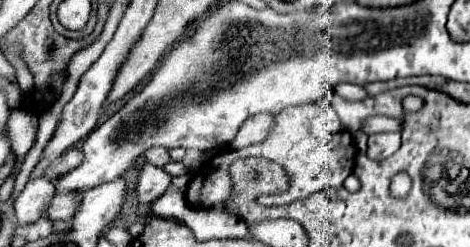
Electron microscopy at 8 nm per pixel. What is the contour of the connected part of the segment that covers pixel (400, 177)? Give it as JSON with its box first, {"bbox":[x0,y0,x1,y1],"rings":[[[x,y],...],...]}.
{"bbox":[390,171,412,199],"rings":[[[402,171],[402,173],[398,173],[398,175],[392,177],[392,183],[390,183],[390,195],[396,197],[396,199],[404,199],[404,197],[408,195],[410,187],[412,187],[412,179],[410,179],[408,173]]]}

